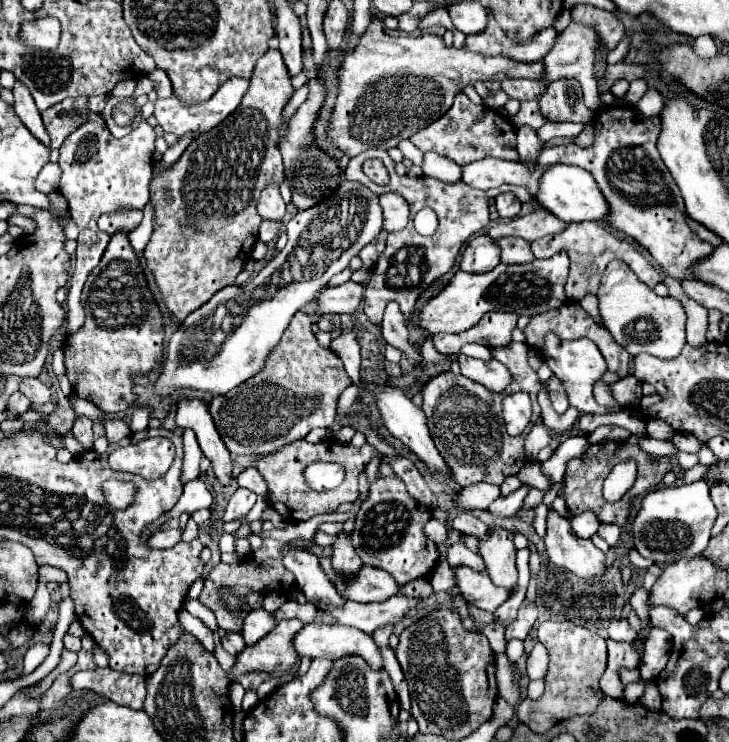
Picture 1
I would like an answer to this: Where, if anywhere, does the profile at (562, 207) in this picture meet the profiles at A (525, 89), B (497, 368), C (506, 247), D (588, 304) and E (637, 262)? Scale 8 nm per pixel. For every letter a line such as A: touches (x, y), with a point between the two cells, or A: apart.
A: apart
B: apart
C: apart
D: apart
E: touches (584, 221)

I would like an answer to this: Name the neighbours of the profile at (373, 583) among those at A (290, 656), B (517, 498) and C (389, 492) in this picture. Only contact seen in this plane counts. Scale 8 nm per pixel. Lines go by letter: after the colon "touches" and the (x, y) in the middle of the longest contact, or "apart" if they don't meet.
A: apart
B: apart
C: touches (384, 571)

